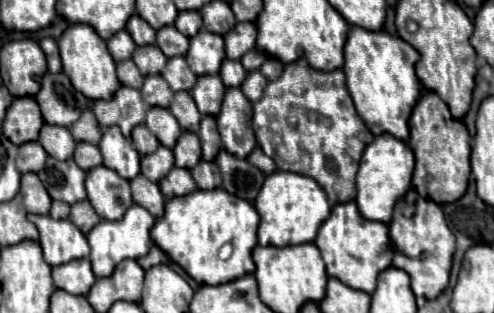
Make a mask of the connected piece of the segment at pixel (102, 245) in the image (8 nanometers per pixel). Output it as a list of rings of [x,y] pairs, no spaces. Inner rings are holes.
[[[132,204],[124,218],[122,220],[100,220],[98,226],[94,226],[94,230],[90,230],[90,234],[86,236],[88,238],[88,244],[90,244],[90,262],[94,266],[94,274],[98,278],[102,276],[110,276],[114,266],[126,258],[142,258],[148,254],[150,246],[152,246],[152,240],[150,240],[150,228],[154,226],[154,216],[138,206],[138,204]]]

